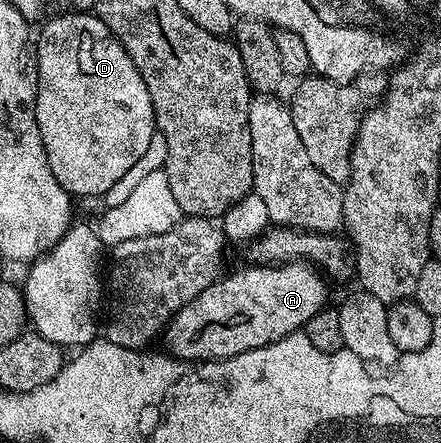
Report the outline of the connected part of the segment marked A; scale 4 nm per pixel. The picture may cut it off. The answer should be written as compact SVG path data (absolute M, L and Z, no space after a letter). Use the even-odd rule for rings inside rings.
M301 261L276 266L246 264L243 270L228 274L184 304L165 326L164 338L170 349L167 351L173 357L201 364L264 348L284 336L299 333L327 305L323 275Z

